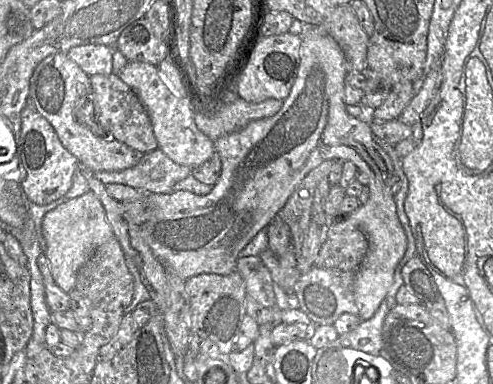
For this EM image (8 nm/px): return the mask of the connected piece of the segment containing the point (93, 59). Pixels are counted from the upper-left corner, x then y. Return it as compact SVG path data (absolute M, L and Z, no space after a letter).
M83 45L71 48L66 56L89 76L113 73L113 47Z

